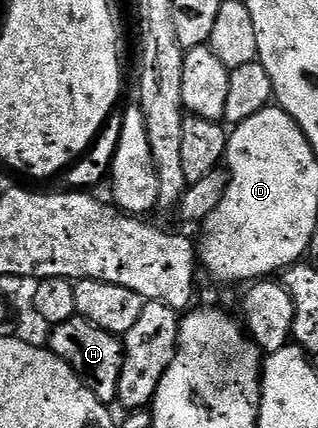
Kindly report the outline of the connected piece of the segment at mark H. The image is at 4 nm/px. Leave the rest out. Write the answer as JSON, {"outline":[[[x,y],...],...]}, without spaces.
{"outline":[[[76,314],[70,321],[62,321],[51,328],[52,336],[46,340],[47,346],[59,359],[66,361],[70,369],[98,397],[98,401],[112,405],[117,402],[118,381],[124,364],[124,344],[117,336],[98,329],[90,321]]]}

